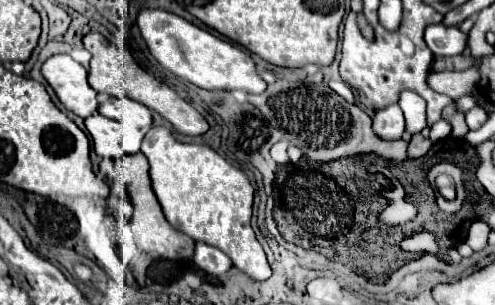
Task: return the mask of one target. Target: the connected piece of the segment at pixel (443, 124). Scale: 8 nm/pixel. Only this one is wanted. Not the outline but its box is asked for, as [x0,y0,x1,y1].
[430,119,451,143]

